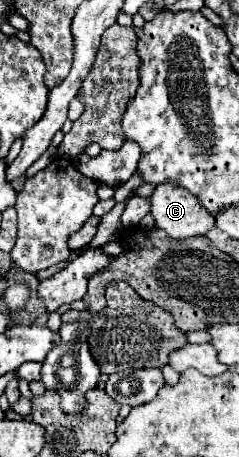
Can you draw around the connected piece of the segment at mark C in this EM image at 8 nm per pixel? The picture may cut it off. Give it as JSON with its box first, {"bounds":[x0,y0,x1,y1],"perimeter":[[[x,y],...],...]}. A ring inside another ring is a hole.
{"bounds":[151,183,215,239],"perimeter":[[[161,183],[151,195],[151,213],[157,227],[173,239],[205,235],[215,225],[215,217],[197,197],[191,197],[187,189],[171,183]]]}

